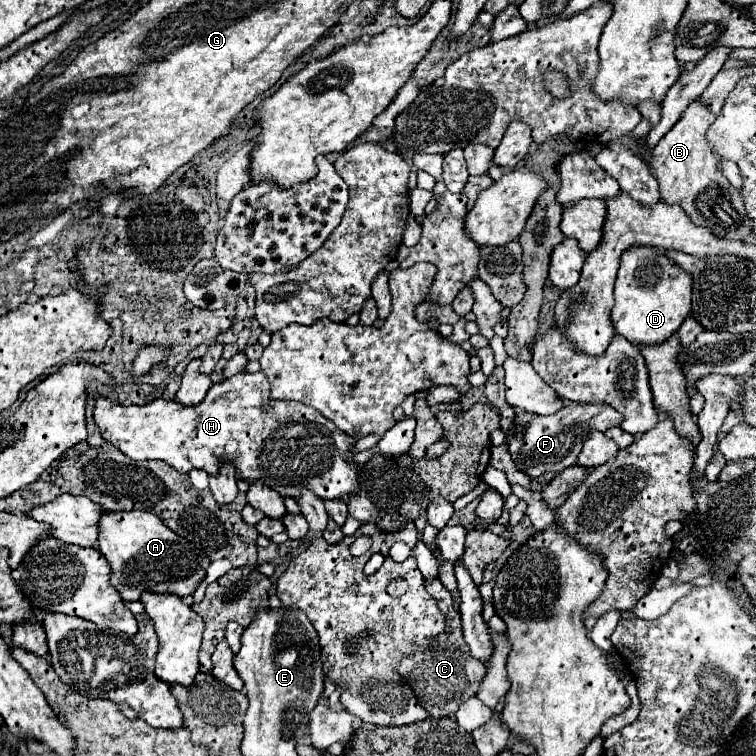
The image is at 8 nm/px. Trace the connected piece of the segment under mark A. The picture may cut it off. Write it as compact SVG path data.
M106 512L98 522L98 530L98 548L112 568L110 582L126 602L140 600L144 592L186 598L194 594L210 566L208 556L198 546L174 534L152 512Z

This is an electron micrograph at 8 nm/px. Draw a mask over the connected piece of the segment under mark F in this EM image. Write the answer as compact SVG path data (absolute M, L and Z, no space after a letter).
M570 404L552 416L534 416L524 432L524 446L520 448L520 470L530 478L538 478L548 470L562 472L564 468L576 464L582 442L590 436L588 432L606 432L608 428L620 424L622 416L618 410L610 408L610 404Z

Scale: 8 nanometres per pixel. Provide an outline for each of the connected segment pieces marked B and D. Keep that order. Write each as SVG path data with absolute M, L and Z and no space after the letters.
M698 100L692 102L674 124L674 128L654 146L648 166L658 180L660 196L666 204L678 204L686 214L690 214L690 220L694 220L694 224L700 224L704 228L708 226L716 236L722 236L726 240L750 242L752 228L748 212L744 208L744 200L718 170L716 164L720 158L716 158L704 138L708 126L714 120L716 116L706 106L702 106Z
M628 248L620 258L614 298L616 304L612 306L610 320L616 334L624 336L636 346L656 346L678 332L680 324L688 318L692 278L656 248Z

